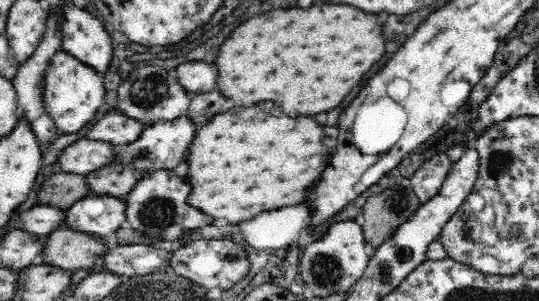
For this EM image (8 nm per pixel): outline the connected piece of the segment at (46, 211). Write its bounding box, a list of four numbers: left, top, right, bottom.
[18,206,65,236]

